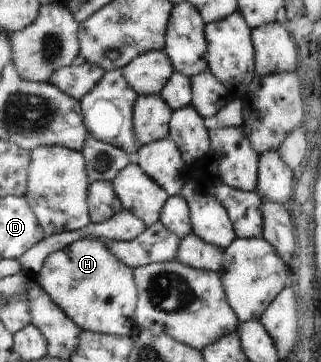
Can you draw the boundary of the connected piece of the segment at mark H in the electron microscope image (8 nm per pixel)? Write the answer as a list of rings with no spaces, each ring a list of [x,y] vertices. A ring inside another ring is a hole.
[[[79,239],[48,255],[39,274],[38,284],[82,331],[114,336],[136,331],[137,298],[140,293],[132,278],[132,267],[123,263],[104,243]]]

